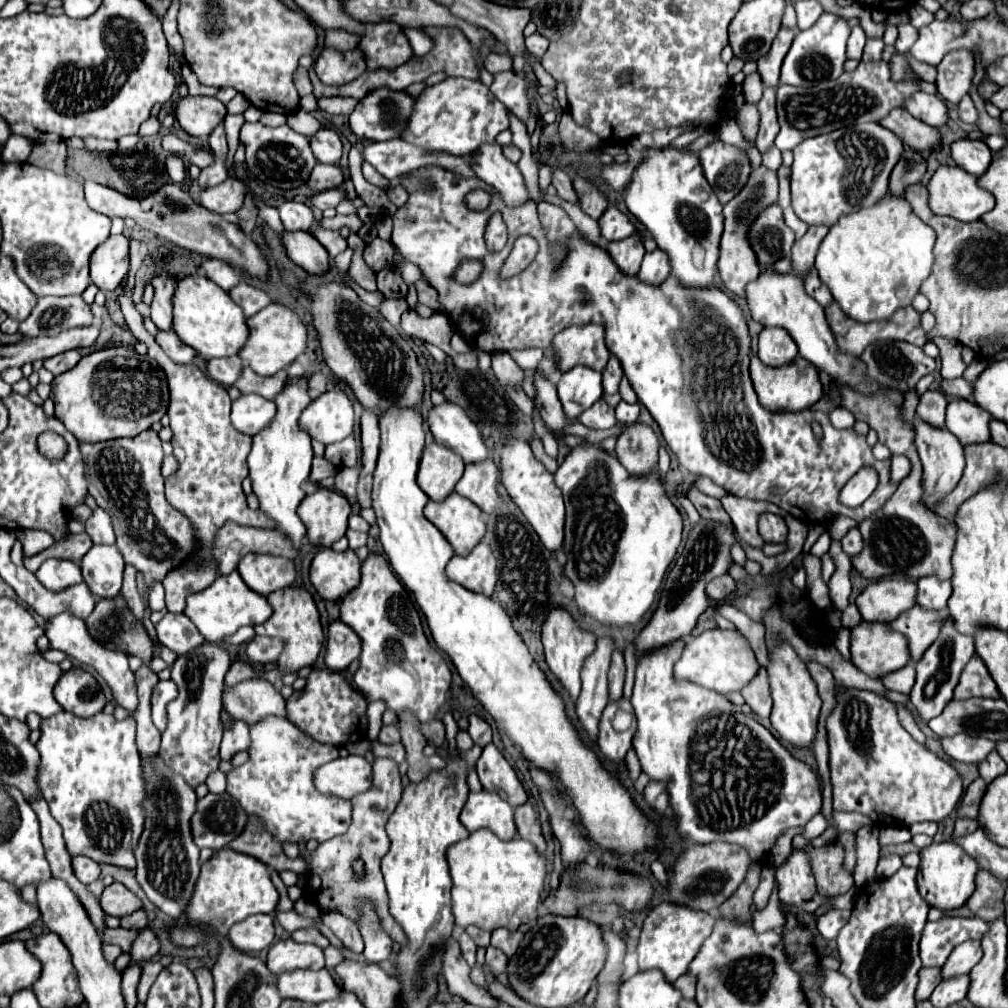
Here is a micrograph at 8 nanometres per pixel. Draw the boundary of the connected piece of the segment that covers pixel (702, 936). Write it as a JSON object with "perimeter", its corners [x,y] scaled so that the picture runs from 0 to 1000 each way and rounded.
{"perimeter":[[[656,896],[644,904],[644,908],[638,914],[632,945],[634,945],[634,963],[642,961],[656,961],[664,975],[670,975],[678,965],[682,965],[684,955],[691,947],[695,936],[703,930],[707,924],[709,908],[688,904],[678,898],[668,896]]]}

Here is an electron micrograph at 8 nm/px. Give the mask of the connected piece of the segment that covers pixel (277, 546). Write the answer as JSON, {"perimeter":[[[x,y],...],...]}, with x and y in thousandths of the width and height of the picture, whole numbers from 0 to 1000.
{"perimeter":[[[225,517],[211,535],[209,551],[215,559],[217,570],[225,570],[233,566],[239,553],[245,549],[269,549],[279,551],[285,555],[291,555],[295,547],[291,541],[287,541],[287,535],[277,531],[271,525],[255,525],[255,523],[243,523]]]}

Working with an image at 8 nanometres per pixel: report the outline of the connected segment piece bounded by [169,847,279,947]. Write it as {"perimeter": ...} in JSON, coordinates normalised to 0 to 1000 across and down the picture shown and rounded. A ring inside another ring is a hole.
{"perimeter":[[[223,840],[199,858],[199,868],[184,900],[182,914],[168,920],[168,932],[176,939],[201,938],[211,926],[217,930],[225,930],[227,922],[247,908],[271,906],[275,902],[275,896],[277,886],[269,876],[265,860],[247,848]]]}

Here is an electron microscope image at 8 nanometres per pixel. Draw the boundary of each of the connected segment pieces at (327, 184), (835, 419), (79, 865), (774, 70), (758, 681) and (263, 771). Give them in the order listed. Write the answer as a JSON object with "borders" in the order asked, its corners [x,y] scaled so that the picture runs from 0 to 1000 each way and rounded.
{"borders":[[[[314,162],[307,180],[305,180],[305,184],[311,189],[324,189],[324,188],[334,188],[336,184],[340,184],[340,180],[342,180],[342,174],[340,174],[336,164]]],[[[830,404],[824,412],[824,420],[830,424],[830,426],[840,426],[840,424],[846,424],[848,416],[846,416],[846,410],[838,404]]],[[[82,848],[72,850],[72,864],[74,864],[74,870],[76,870],[80,876],[84,876],[84,878],[96,874],[96,870],[98,870],[98,866],[100,866],[98,856],[94,856],[92,852],[82,850]]],[[[777,29],[771,33],[763,53],[759,53],[759,57],[755,57],[755,61],[751,61],[751,66],[753,66],[753,74],[757,78],[757,82],[761,86],[771,86],[775,80],[773,80],[773,72],[775,72],[775,63],[785,47],[785,41],[789,37],[789,31],[785,29]]],[[[753,662],[751,672],[739,680],[739,684],[735,684],[735,689],[739,693],[739,697],[753,709],[753,711],[763,711],[765,709],[765,686],[763,686],[763,676],[761,676],[761,664]]],[[[277,711],[259,713],[251,717],[247,725],[247,753],[225,767],[225,787],[231,789],[247,809],[259,811],[267,826],[271,826],[279,836],[295,836],[299,832],[314,832],[320,836],[342,826],[348,816],[348,797],[318,789],[309,773],[313,761],[336,751],[336,743],[307,735],[307,731],[303,731],[303,727],[299,727],[291,717]]]]}

